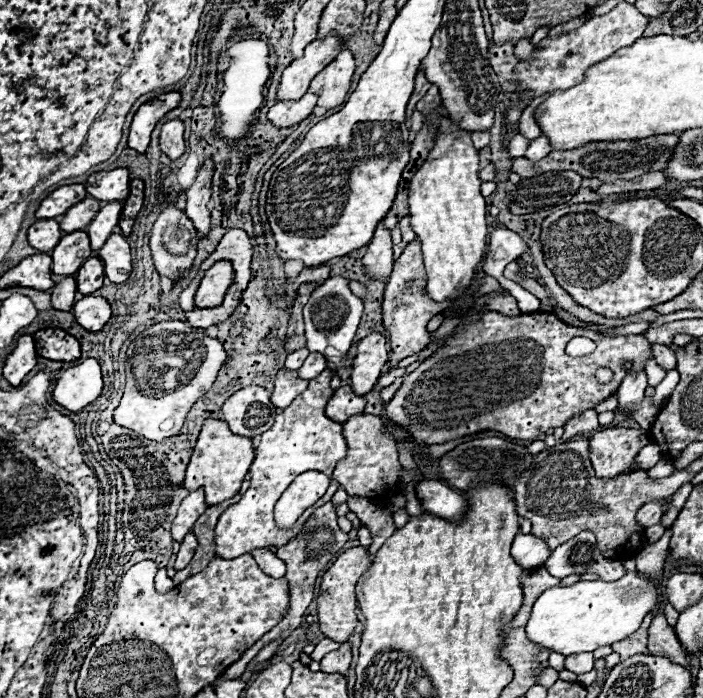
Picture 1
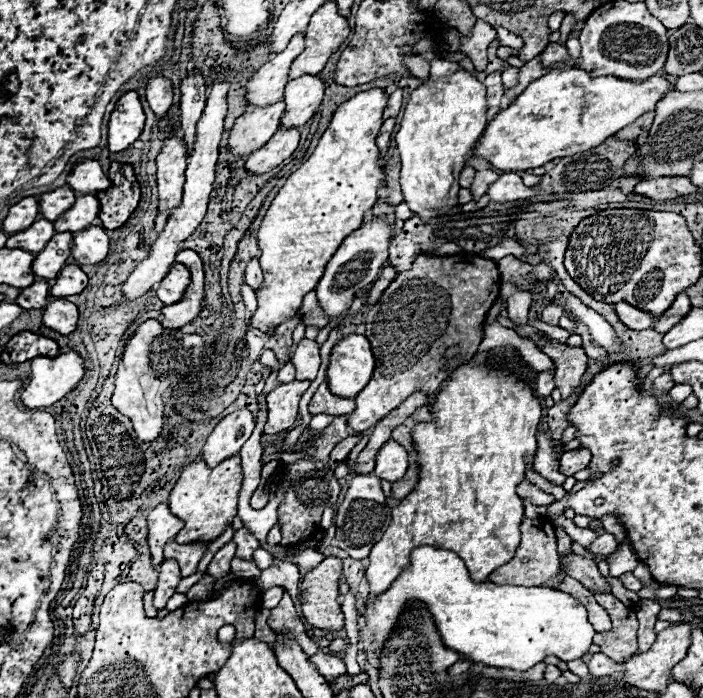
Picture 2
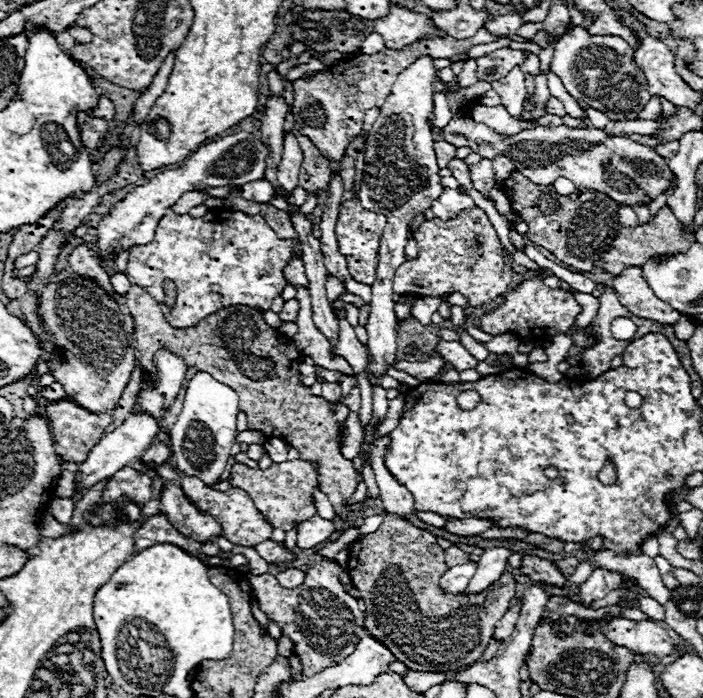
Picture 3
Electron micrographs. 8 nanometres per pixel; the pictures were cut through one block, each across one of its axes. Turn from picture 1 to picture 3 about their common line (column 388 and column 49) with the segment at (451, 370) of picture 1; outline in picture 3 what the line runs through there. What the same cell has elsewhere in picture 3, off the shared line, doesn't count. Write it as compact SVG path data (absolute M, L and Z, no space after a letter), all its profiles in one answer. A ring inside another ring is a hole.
M62 398L60 402L48 402L46 404L46 416L50 420L50 430L52 430L52 438L54 438L54 450L62 460L68 462L84 462L88 452L96 446L96 442L102 438L104 428L112 422L112 414L102 412L102 414L94 414L86 408L82 408L80 404L76 404L72 398Z

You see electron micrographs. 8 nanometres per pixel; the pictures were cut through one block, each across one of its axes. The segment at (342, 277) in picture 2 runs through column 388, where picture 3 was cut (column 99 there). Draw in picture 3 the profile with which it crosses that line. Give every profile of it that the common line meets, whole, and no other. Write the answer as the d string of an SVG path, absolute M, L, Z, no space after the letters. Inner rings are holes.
M236 132L230 136L224 136L216 142L210 142L206 146L200 146L184 166L176 170L166 170L158 176L154 176L148 184L134 188L124 200L120 200L112 212L98 224L98 246L104 254L104 258L114 258L116 252L124 248L132 248L136 244L148 244L152 242L156 224L162 218L162 210L170 208L184 192L192 190L204 190L214 186L240 186L248 180L262 180L266 170L266 144L256 138L250 132Z

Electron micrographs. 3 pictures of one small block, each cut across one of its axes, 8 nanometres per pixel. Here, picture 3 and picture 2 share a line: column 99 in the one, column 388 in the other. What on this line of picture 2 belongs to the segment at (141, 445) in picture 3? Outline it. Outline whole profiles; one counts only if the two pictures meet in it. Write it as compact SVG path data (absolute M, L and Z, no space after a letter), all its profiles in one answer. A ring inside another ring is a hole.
M394 440L384 444L384 448L378 452L374 474L382 480L396 482L404 478L406 470L408 470L408 452Z

